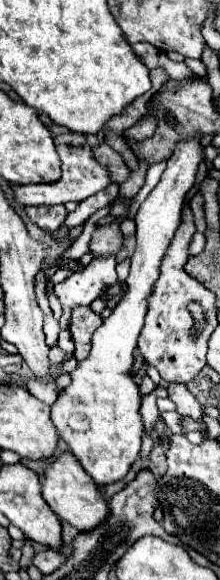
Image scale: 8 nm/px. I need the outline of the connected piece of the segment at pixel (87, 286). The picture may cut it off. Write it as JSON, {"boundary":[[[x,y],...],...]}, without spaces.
{"boundary":[[[109,255],[107,259],[93,259],[83,273],[75,273],[55,285],[55,293],[63,305],[63,317],[59,319],[61,329],[67,329],[73,305],[89,305],[103,293],[105,287],[117,283],[115,267],[115,255]]]}

